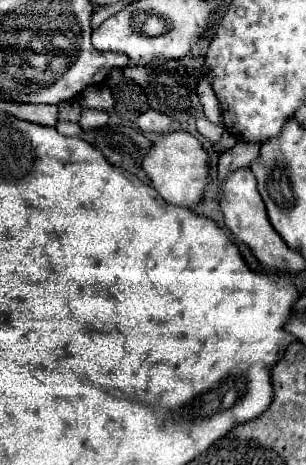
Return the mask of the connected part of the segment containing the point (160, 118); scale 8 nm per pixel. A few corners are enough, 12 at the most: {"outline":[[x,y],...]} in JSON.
{"outline":[[148,109],[136,123],[146,133],[168,133],[172,119]]}

